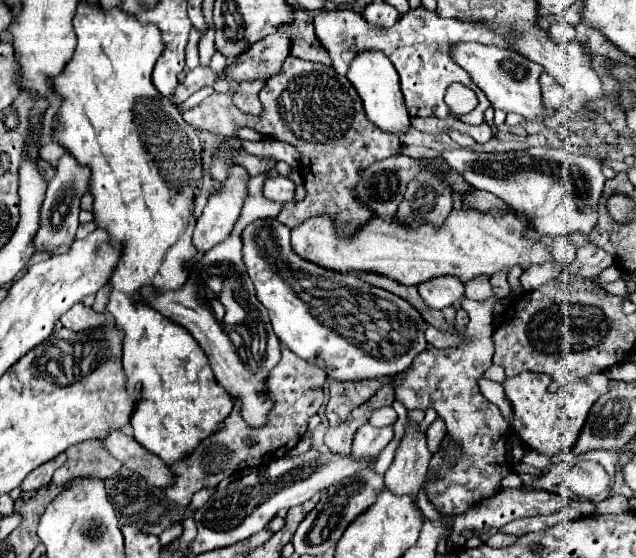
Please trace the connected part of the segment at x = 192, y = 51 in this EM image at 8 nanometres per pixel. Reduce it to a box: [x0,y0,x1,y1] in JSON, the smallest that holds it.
[185,28,200,70]

